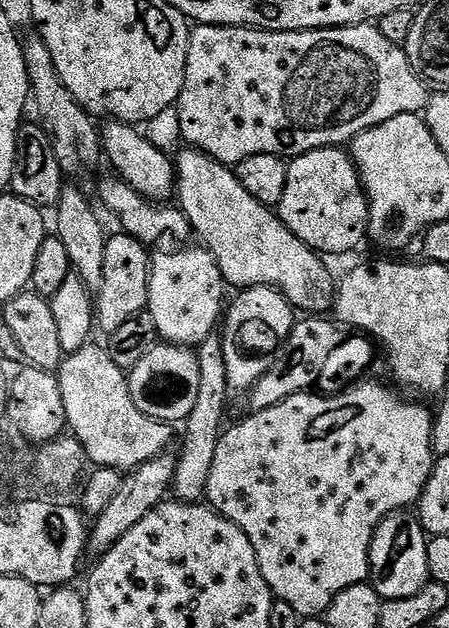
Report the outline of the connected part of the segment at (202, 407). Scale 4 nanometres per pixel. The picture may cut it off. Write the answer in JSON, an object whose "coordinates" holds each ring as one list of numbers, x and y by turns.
{"coordinates":[[213,335,208,337,198,347,198,356,200,359,200,386,198,387,198,399,194,403,194,411,190,411,186,422,188,434,184,437,184,446,180,449,180,457,175,458,176,474,172,477,170,486,171,492,179,500,189,503,196,503,205,496,208,479,210,477,210,463,214,461,214,451,220,442,222,424,220,420,224,417,224,399,230,395,228,380,226,379,226,367,224,363,224,342,219,336]]}

